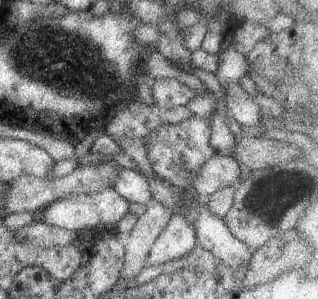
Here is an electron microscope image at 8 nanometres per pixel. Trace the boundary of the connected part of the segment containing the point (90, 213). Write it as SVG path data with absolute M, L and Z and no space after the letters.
M108 188L106 191L99 191L98 193L78 194L61 198L46 210L40 210L44 212L44 216L39 221L66 230L80 231L84 227L93 230L116 225L129 212L128 207L130 207L130 203L124 197L120 197L114 188Z

